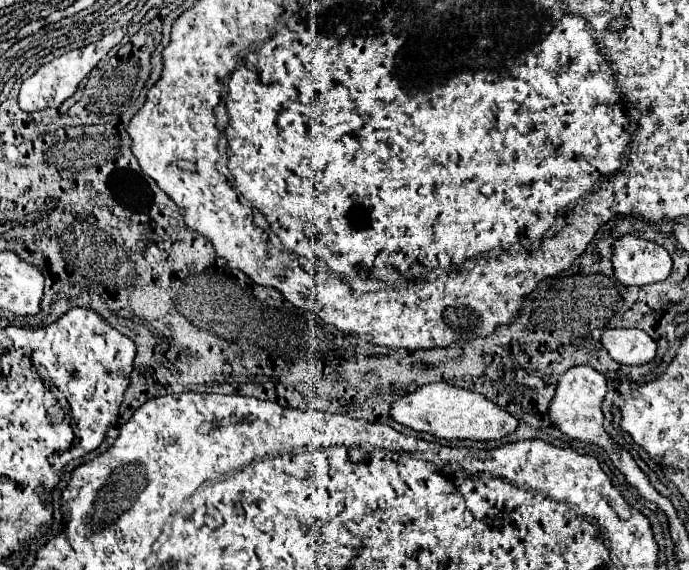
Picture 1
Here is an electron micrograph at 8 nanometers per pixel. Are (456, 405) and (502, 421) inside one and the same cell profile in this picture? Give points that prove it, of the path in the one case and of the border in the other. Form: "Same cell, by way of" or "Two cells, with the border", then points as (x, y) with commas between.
Same cell, by way of (479, 407)

